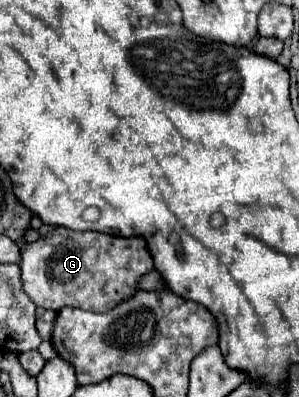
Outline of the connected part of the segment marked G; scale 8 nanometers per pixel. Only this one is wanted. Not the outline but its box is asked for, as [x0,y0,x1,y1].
[20,228,152,312]

